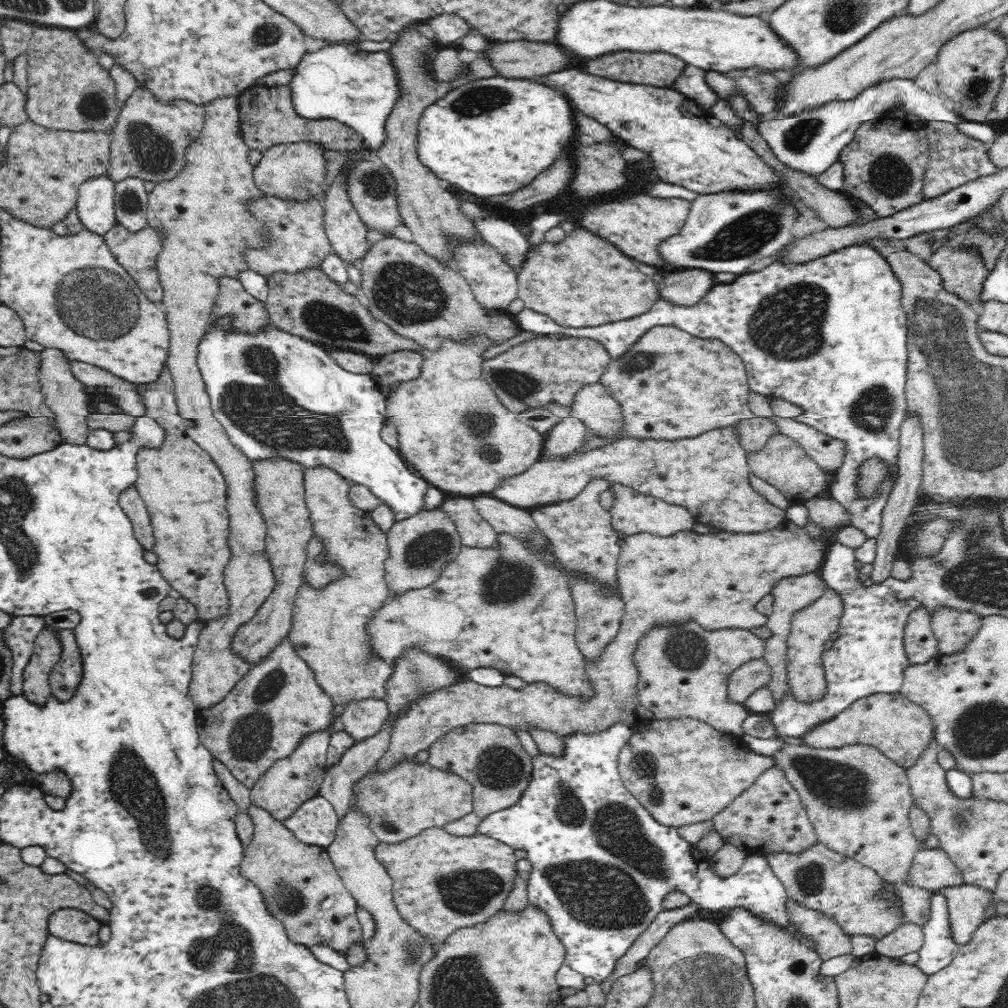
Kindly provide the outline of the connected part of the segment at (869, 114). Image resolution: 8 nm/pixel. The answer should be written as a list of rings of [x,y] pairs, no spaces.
[[[888,79],[865,88],[852,100],[828,102],[818,108],[780,119],[765,119],[757,124],[757,131],[774,151],[777,160],[794,170],[818,176],[839,160],[840,152],[852,142],[860,124],[887,114],[896,102],[899,102],[907,113],[918,116],[919,120],[952,124],[962,124],[965,121],[956,111],[958,105],[950,102],[946,96],[940,98],[936,94],[930,94],[918,87],[913,79]]]

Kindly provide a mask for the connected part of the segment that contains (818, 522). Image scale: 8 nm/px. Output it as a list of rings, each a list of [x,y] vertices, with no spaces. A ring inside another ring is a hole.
[[[813,497],[803,503],[808,510],[808,517],[819,528],[834,530],[846,527],[850,524],[851,515],[844,508],[842,503],[838,503],[833,497],[825,498]]]

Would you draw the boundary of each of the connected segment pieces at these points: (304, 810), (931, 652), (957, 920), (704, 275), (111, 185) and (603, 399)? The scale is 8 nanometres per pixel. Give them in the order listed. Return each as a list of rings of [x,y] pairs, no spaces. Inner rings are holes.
[[[318,795],[303,802],[281,823],[298,841],[326,848],[334,842],[339,820],[334,807]]]
[[[924,606],[910,612],[904,632],[904,650],[910,665],[926,664],[939,655],[938,641],[931,628],[931,615]]]
[[[972,884],[939,889],[938,893],[945,896],[948,903],[949,930],[954,942],[958,947],[969,943],[982,924],[986,910],[994,906],[993,894]]]
[[[706,269],[674,270],[658,284],[662,299],[680,306],[696,304],[718,282]]]
[[[108,174],[85,180],[75,207],[84,228],[103,236],[117,224],[115,182]]]
[[[600,383],[582,388],[570,408],[571,416],[582,421],[596,436],[614,438],[623,432],[622,407]]]

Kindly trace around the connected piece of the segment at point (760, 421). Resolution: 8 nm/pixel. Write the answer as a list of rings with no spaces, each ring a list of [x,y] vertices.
[[[760,416],[739,421],[736,435],[741,447],[747,452],[760,452],[772,436],[779,434],[779,427],[770,418]]]

